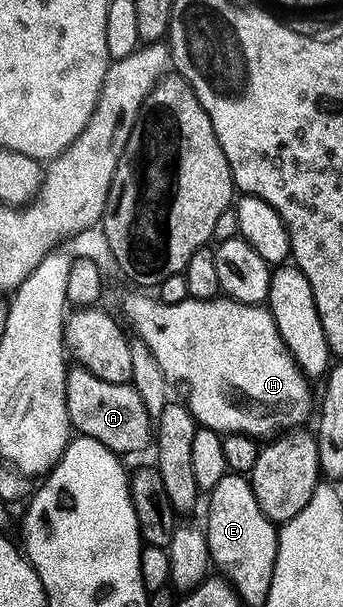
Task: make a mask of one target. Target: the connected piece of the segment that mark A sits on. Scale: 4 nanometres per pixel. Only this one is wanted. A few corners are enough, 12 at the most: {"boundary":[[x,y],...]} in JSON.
{"boundary":[[74,366],[66,374],[71,429],[119,454],[152,440],[133,384]]}

